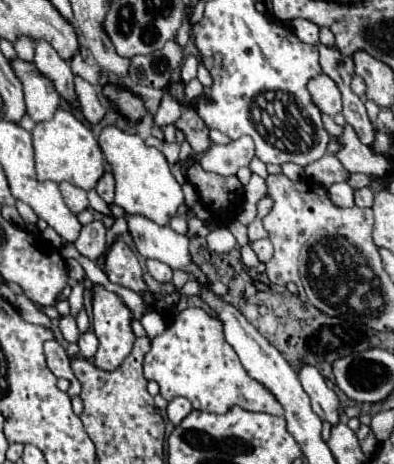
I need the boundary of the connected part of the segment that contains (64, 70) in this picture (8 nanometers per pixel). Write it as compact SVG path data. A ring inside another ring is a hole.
M36 40L34 62L44 76L52 78L58 94L62 98L66 98L70 104L78 106L76 92L74 92L74 74L72 74L68 62L64 58L60 58L58 52L46 40Z

